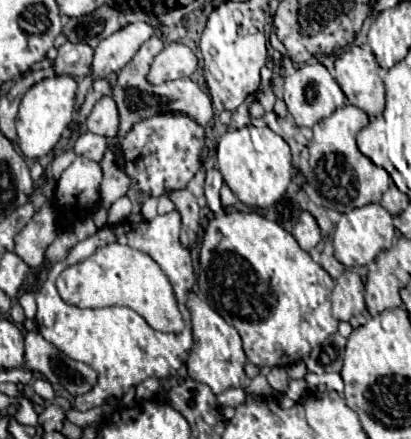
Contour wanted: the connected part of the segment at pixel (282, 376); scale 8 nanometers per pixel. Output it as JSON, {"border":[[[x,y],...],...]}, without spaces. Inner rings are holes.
{"border":[[[272,368],[272,372],[268,374],[268,384],[276,390],[276,392],[286,392],[288,388],[288,374],[284,368]]]}

